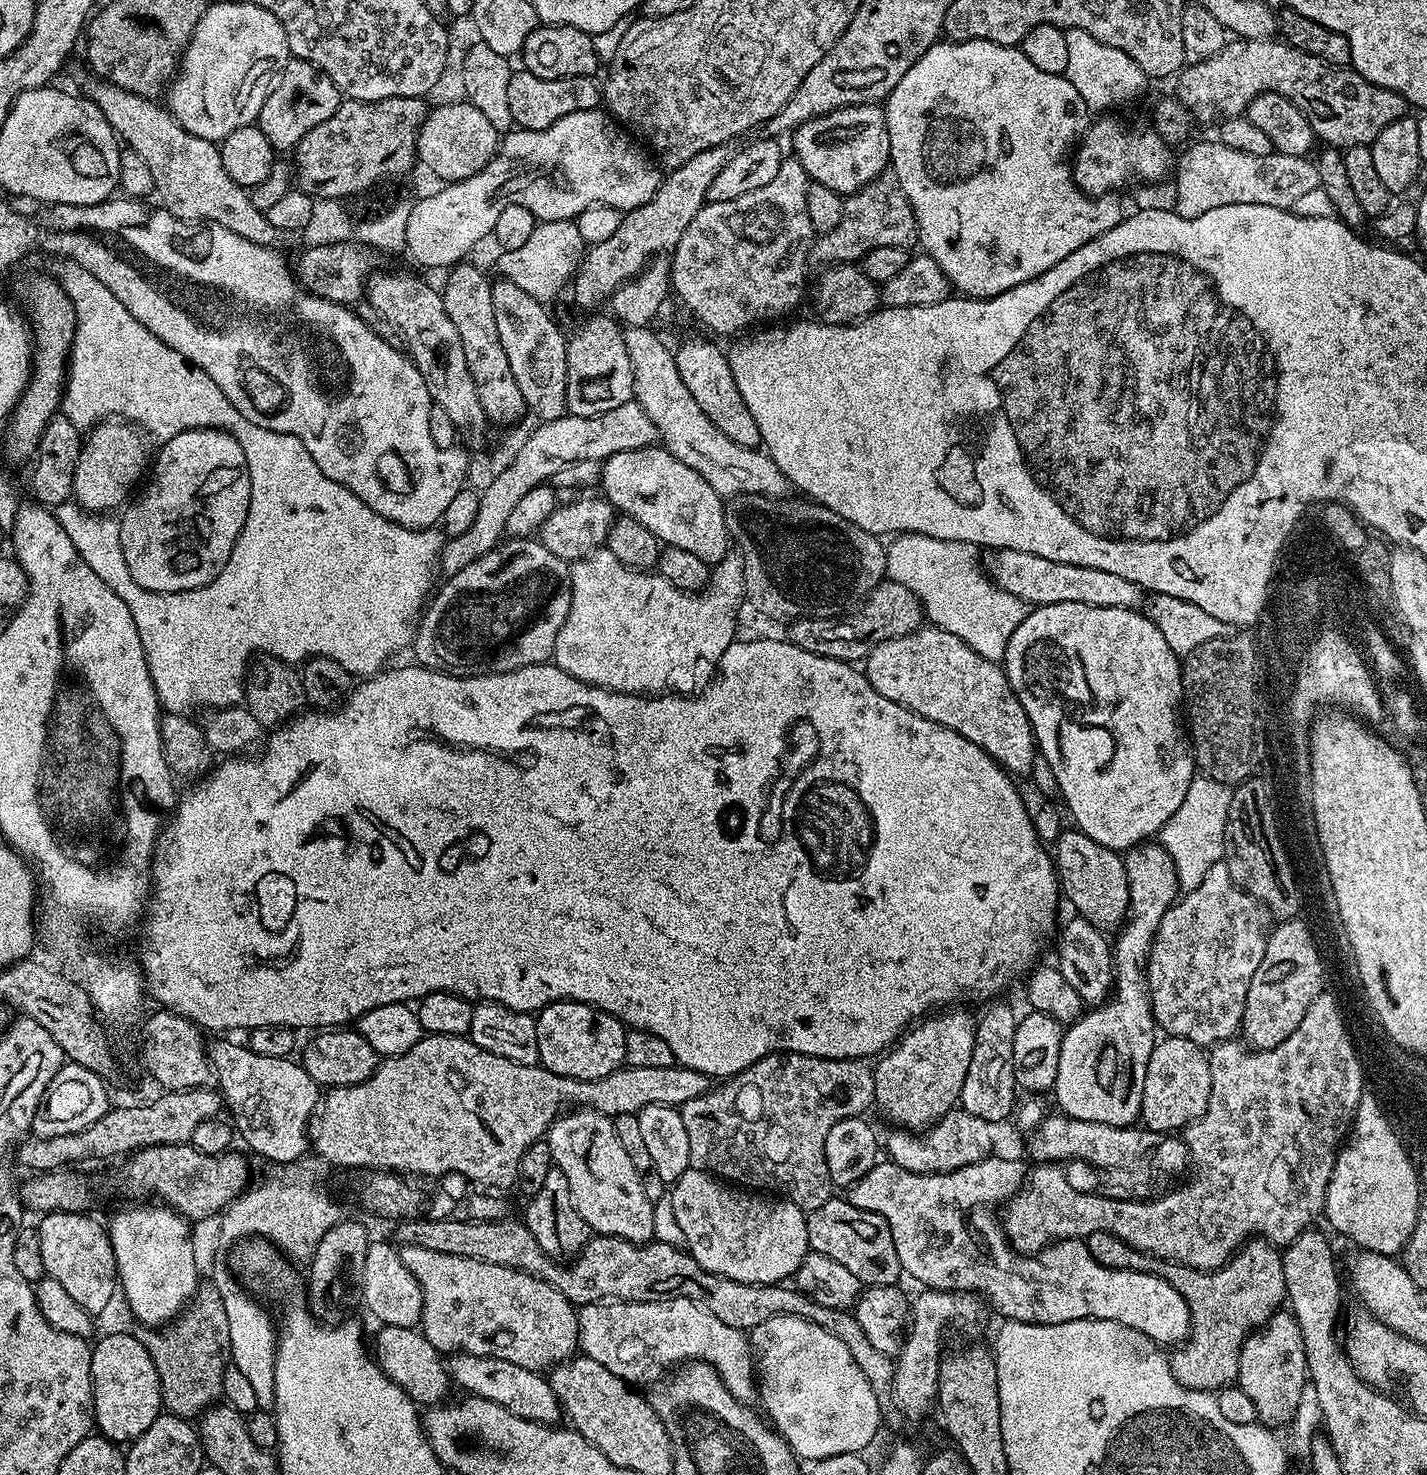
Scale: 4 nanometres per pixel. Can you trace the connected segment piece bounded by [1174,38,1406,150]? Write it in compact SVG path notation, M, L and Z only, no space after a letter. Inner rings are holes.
M1279 39L1240 40L1232 43L1208 60L1188 64L1175 77L1175 99L1185 109L1193 108L1204 120L1216 115L1224 118L1244 116L1250 101L1273 92L1289 100L1300 111L1317 141L1325 140L1325 145L1347 150L1370 146L1374 138L1386 130L1386 126L1401 119L1403 112L1400 111L1406 108L1405 101L1393 93L1373 88L1355 72L1343 72L1336 68L1340 66L1331 66L1321 57L1289 48Z

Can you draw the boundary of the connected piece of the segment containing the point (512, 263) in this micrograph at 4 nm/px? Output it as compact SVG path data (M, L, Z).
M575 219L570 220L546 220L537 223L536 229L530 234L522 246L501 251L501 273L506 274L507 279L514 282L514 286L522 286L526 294L530 294L535 300L549 302L569 283L570 276L564 273L564 264L572 260L576 251L579 253L585 247L582 234L576 232Z

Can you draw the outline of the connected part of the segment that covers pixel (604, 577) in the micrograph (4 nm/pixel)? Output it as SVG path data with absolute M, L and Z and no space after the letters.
M597 550L591 555L584 556L575 561L570 568L570 579L572 582L572 601L570 602L570 614L566 614L566 622L562 630L558 630L556 639L556 650L554 653L554 663L566 674L578 678L582 682L592 684L596 688L608 688L611 692L627 692L629 694L660 694L665 690L684 690L688 680L684 675L695 666L699 660L712 660L719 662L722 654L737 639L736 636L736 615L740 612L740 607L745 607L746 597L744 595L744 567L739 554L729 554L720 559L711 569L710 579L706 587L693 594L683 592L681 588L676 588L664 576L652 570L637 570L627 568L614 554L607 550Z

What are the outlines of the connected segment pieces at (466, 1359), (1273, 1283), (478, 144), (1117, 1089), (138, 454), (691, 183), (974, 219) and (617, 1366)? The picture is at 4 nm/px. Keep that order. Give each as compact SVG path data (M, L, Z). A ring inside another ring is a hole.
M453 1352L447 1357L446 1371L453 1381L461 1384L467 1393L498 1402L506 1410L518 1414L527 1420L537 1420L540 1424L555 1425L562 1409L551 1383L543 1380L540 1372L526 1370L526 1366L514 1366L502 1358L475 1356L469 1352Z
M1108 1232L1090 1234L1086 1238L1086 1243L1092 1257L1102 1266L1151 1272L1161 1276L1166 1282L1170 1282L1170 1286L1174 1286L1174 1290L1178 1290L1178 1294L1182 1294L1182 1298L1190 1310L1192 1326L1188 1339L1173 1351L1176 1353L1173 1354L1172 1360L1170 1359L1170 1371L1174 1374L1174 1378L1179 1382L1181 1388L1212 1392L1231 1385L1238 1374L1238 1358L1244 1340L1253 1332L1263 1328L1268 1323L1268 1319L1278 1311L1286 1300L1287 1290L1286 1282L1283 1281L1283 1258L1281 1253L1275 1247L1270 1246L1269 1241L1264 1238L1249 1239L1219 1270L1197 1270L1188 1267L1187 1264L1178 1264L1149 1256L1145 1252L1139 1252L1136 1248L1129 1247L1124 1240L1112 1236Z
M471 102L464 104L440 104L429 111L416 139L419 163L425 164L440 182L465 180L482 170L496 157L498 135L492 125L493 118L484 108L476 108Z
M1130 922L1123 925L1123 930L1120 941L1114 944L1114 996L1116 992L1124 1004L1105 1003L1089 1011L1082 1020L1084 1036L1065 1035L1060 1043L1058 1077L1052 1092L1061 1113L1067 1117L1129 1127L1140 1117L1146 1066L1158 1040L1152 1006L1145 1002L1148 952L1156 932Z
M101 422L91 429L83 441L74 474L72 495L75 503L97 514L111 513L111 508L119 509L129 499L128 491L137 487L136 479L145 475L144 459L148 452L143 439L145 437L128 422Z
M719 144L702 154L690 158L681 168L671 169L663 177L660 189L642 206L625 211L622 226L606 242L591 245L583 253L584 265L574 272L571 285L576 300L584 308L592 308L609 299L617 288L634 279L647 266L649 260L671 253L676 243L686 234L686 226L694 219L694 214L704 207L708 200L710 182L718 176L718 170L732 157L733 149L728 144ZM588 252L588 253L587 253ZM576 280L576 285L575 284Z
M989 40L937 42L926 49L922 58L910 66L910 70L906 70L898 86L894 86L894 90L887 96L883 110L888 127L890 172L914 210L919 243L922 248L924 244L923 251L934 258L934 262L944 271L949 285L955 291L957 288L960 291L957 293L965 297L987 300L990 296L997 296L1014 286L1030 282L1046 270L1061 264L1070 254L1074 254L1074 250L1086 246L1086 242L1109 232L1122 219L1119 202L1112 200L1116 198L1089 198L1072 180L1070 153L1083 137L1090 116L1089 109L1080 100L1078 90L1074 90L1065 75L1046 74L1046 70L1038 70L1038 66L1030 63L1030 58L1026 58L1019 46L995 44Z
M686 1298L675 1300L655 1300L654 1302L630 1302L629 1300L605 1299L603 1302L585 1304L579 1309L580 1342L579 1351L594 1362L606 1366L610 1374L627 1377L628 1356L636 1368L648 1368L651 1364L680 1364L685 1362L703 1362L712 1365L716 1373L724 1380L725 1386L733 1390L748 1388L754 1384L754 1353L749 1337L734 1326L714 1318L710 1310Z

